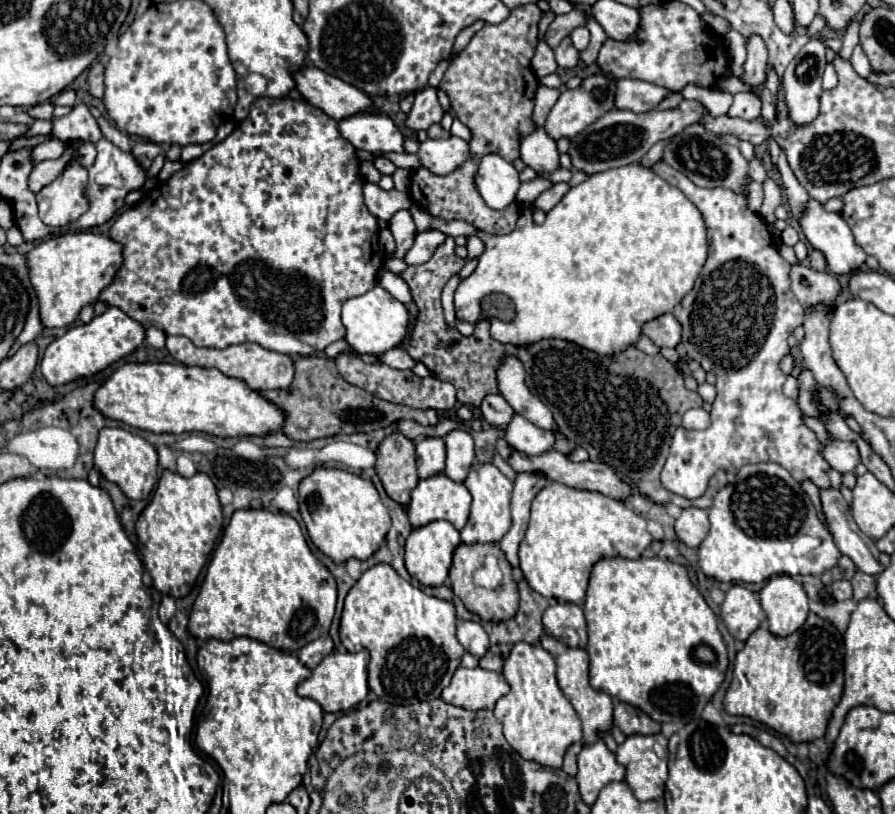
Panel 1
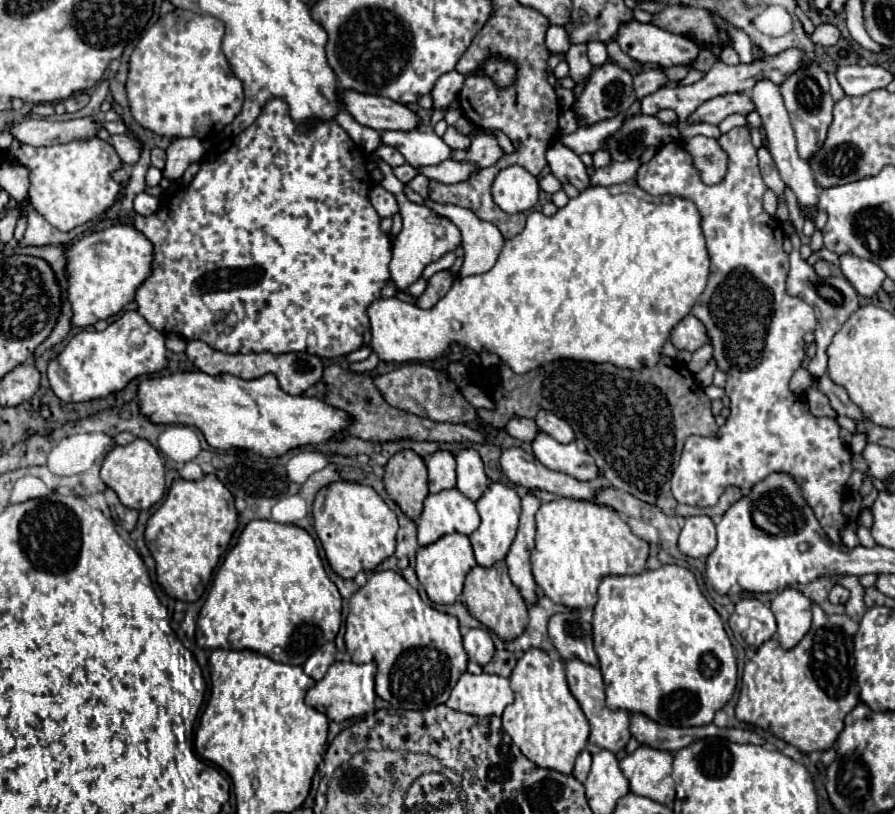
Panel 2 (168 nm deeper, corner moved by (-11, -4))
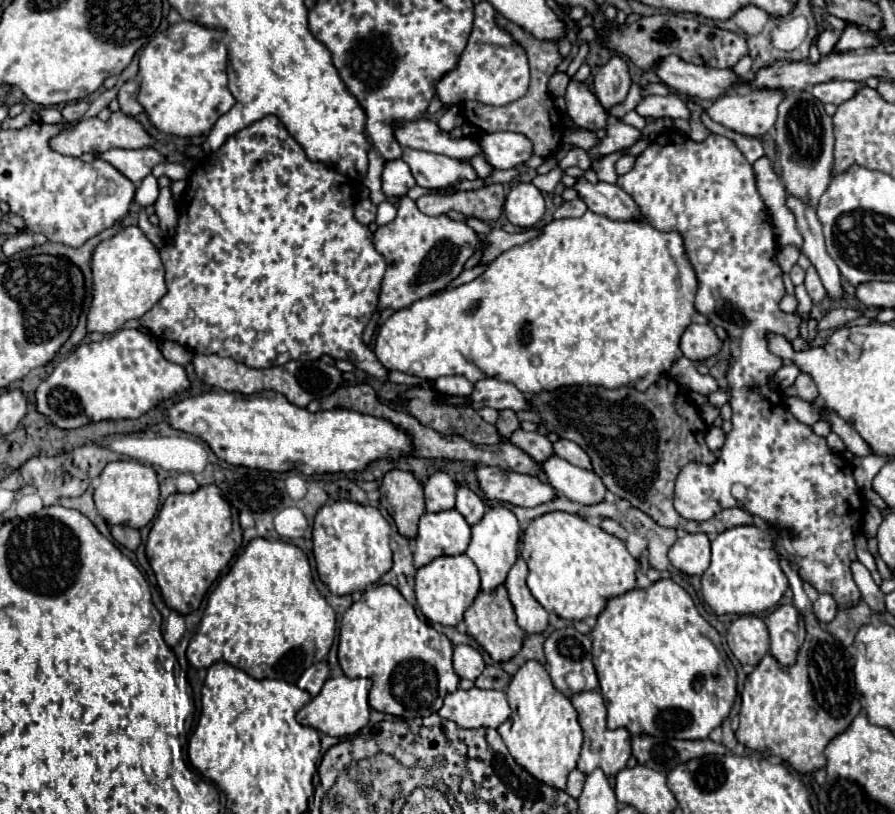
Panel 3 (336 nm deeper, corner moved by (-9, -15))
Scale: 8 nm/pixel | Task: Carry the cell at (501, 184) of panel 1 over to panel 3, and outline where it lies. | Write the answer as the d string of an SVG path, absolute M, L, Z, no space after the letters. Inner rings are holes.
M517 182L511 186L503 208L511 224L521 228L531 228L545 214L545 200L533 184Z

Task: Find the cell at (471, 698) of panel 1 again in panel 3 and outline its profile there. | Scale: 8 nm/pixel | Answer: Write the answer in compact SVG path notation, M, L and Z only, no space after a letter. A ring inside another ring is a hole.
M459 688L445 698L439 716L453 720L461 728L497 728L511 716L511 706L503 690Z

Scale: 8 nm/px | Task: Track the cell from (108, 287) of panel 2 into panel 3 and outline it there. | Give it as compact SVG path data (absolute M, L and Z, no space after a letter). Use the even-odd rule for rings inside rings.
M129 226L113 238L99 242L91 256L91 272L93 292L87 314L87 332L115 332L127 320L141 318L167 292L159 252L137 226Z

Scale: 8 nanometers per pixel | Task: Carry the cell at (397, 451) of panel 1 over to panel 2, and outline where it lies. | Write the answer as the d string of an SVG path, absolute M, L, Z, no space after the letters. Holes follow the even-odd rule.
M411 449L395 453L385 465L385 491L399 505L399 509L409 517L417 519L423 509L423 499L427 491L427 467L423 459Z

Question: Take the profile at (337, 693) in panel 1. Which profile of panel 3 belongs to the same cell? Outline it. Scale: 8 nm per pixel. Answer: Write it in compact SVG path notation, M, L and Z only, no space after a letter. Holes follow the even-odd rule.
M347 676L329 678L323 690L319 692L319 696L315 696L307 706L303 706L297 712L297 720L299 724L311 726L329 736L353 736L369 724L369 712L371 712L367 702L369 688L371 688L371 680L367 678L355 678L355 680Z

